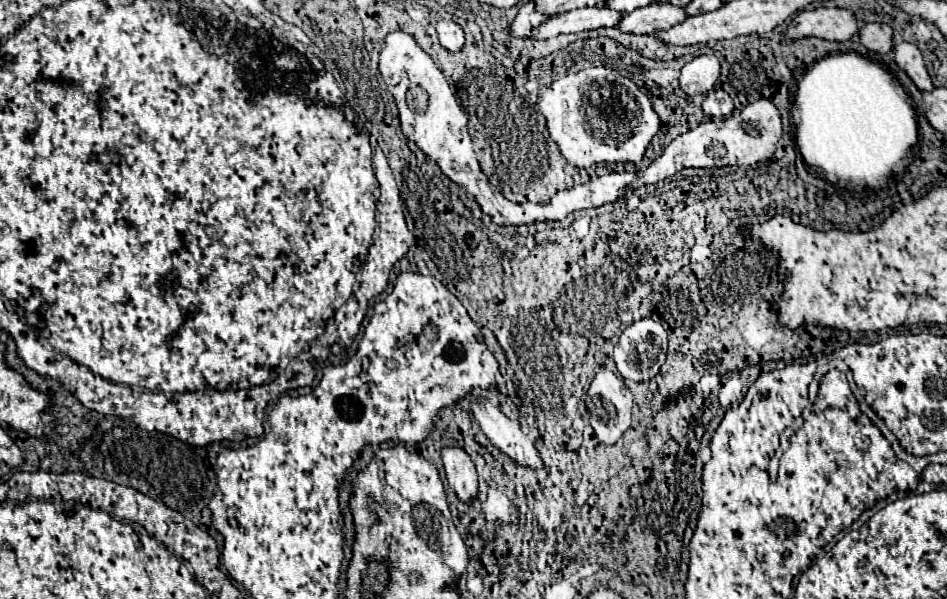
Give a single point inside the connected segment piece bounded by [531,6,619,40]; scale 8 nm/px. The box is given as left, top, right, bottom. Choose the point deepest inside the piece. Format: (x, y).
(589, 18)

